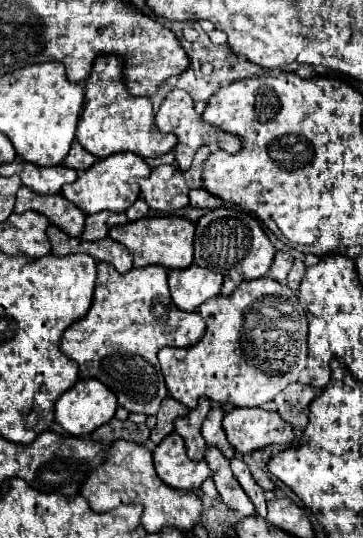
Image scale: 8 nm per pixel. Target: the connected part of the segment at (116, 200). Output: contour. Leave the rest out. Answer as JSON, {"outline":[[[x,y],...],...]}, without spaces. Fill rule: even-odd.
{"outline":[[[114,154],[110,158],[96,160],[88,170],[80,172],[74,184],[66,184],[62,188],[62,194],[66,200],[74,202],[84,214],[94,214],[102,210],[124,212],[140,196],[138,180],[142,176],[150,176],[150,172],[152,170],[144,158],[138,158],[136,154]]]}

